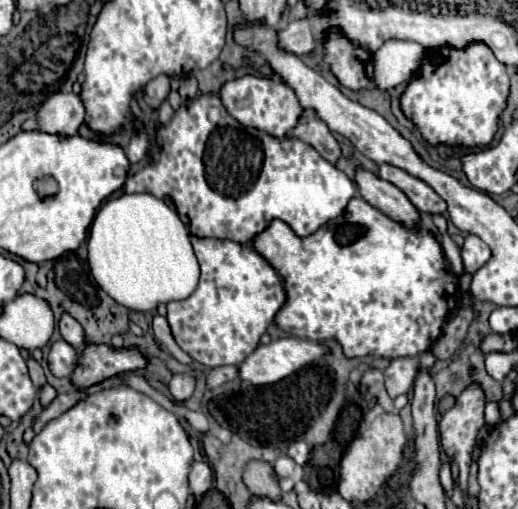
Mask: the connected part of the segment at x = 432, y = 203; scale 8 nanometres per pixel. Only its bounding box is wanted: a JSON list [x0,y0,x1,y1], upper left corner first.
[379,165,447,213]

